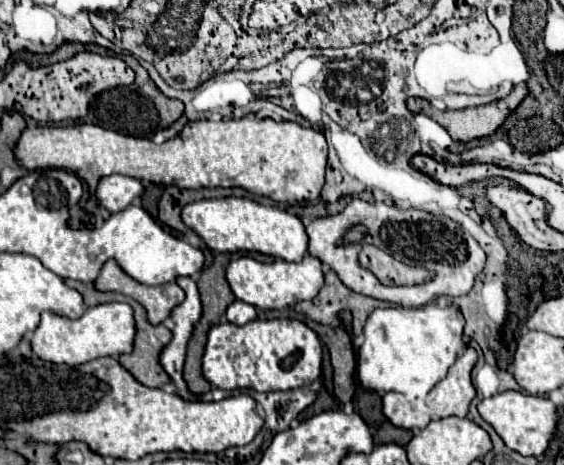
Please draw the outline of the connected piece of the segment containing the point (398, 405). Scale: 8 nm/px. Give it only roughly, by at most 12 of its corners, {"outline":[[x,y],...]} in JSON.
{"outline":[[474,348],[424,396],[382,396],[384,416],[398,428],[424,428],[446,416],[464,418],[476,396]]}

